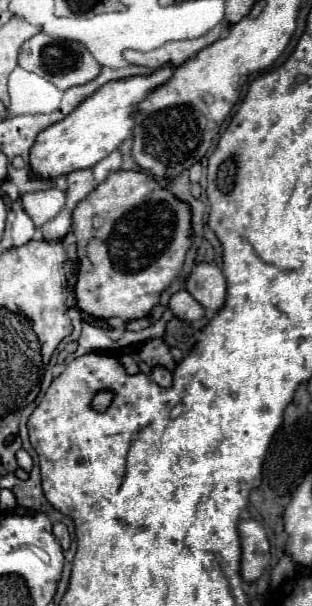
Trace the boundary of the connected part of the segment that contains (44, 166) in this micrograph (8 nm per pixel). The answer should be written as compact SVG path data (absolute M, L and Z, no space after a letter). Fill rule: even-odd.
M163 66L151 76L123 78L123 82L107 82L107 86L101 86L95 94L91 94L91 98L85 98L67 118L51 124L37 136L29 154L31 174L43 180L55 180L75 170L93 168L99 160L117 150L125 138L131 136L135 106L143 102L157 86L169 80L171 74L171 66Z

